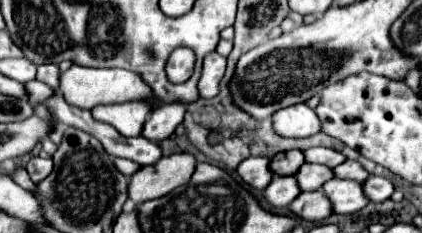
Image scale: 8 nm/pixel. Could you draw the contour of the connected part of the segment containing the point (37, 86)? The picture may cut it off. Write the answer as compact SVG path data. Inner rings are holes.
M28 81L26 83L26 93L28 93L28 99L30 99L30 105L34 107L34 111L38 113L40 107L42 107L42 101L46 101L46 97L52 95L52 89L40 81Z

